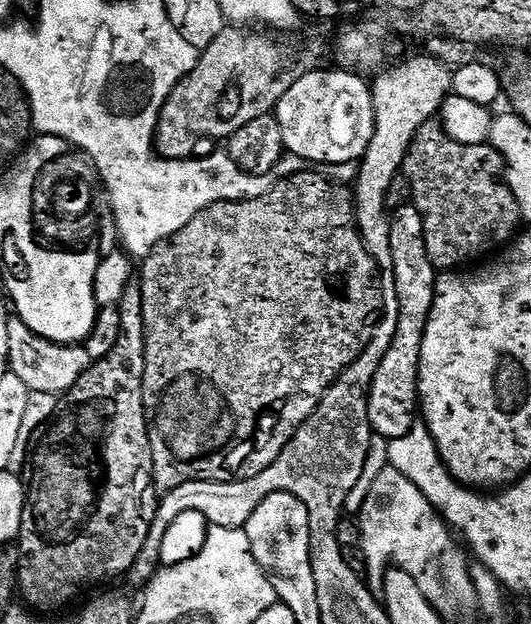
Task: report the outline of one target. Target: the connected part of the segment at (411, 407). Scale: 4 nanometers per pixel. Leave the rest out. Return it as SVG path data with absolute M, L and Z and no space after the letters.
M407 204L391 215L390 252L394 256L396 297L394 305L400 311L394 325L396 334L392 337L386 356L378 364L378 372L368 393L368 419L375 433L386 439L406 437L418 422L418 391L420 389L420 353L426 332L428 317L436 299L438 271L426 252L422 216L415 204Z

